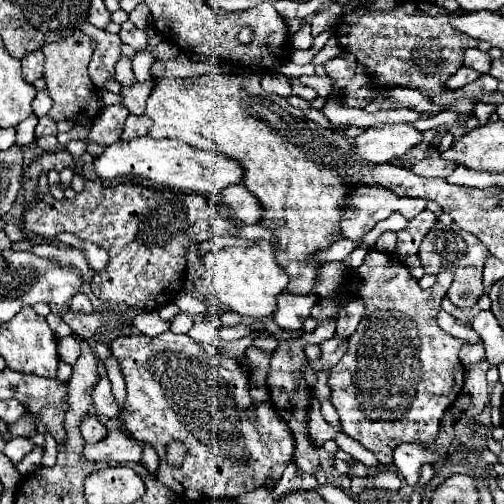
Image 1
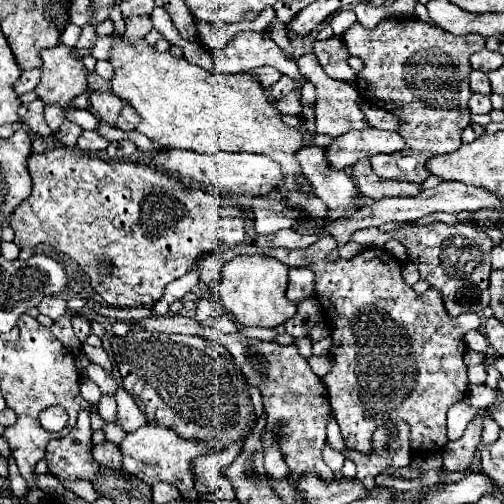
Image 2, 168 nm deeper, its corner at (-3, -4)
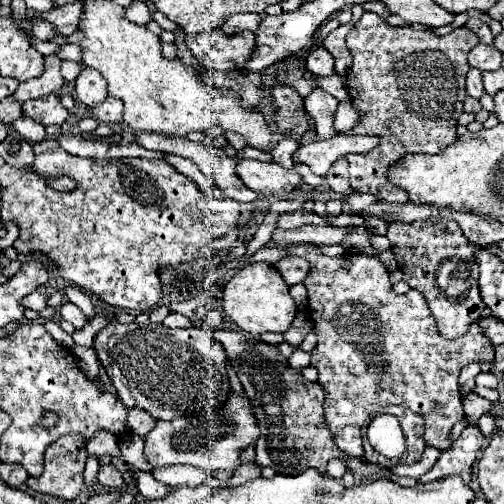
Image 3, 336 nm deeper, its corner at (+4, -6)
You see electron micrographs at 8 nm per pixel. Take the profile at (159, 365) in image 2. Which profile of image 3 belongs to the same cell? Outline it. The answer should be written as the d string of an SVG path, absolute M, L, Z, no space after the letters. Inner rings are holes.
M111 320L97 332L93 348L121 402L127 408L137 406L149 412L155 420L173 420L203 410L217 410L231 394L225 350L221 342L203 328L171 330L153 322L139 326Z

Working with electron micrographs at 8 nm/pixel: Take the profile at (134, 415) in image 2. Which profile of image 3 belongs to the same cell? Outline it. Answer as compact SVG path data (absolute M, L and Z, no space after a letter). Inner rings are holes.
M129 408L127 410L127 424L129 430L139 434L139 436L147 436L151 432L151 428L155 426L155 420L141 408Z

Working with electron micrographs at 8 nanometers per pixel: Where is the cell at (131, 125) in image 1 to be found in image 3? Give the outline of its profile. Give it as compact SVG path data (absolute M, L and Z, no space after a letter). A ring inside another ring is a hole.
M107 98L103 104L99 104L99 108L95 106L93 108L93 114L99 122L103 124L109 124L109 126L117 126L121 124L121 116L123 116L123 108L121 108L121 102L117 98Z

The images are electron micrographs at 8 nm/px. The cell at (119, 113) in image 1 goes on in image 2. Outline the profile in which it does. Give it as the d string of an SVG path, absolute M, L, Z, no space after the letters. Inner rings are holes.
M92 92L90 94L90 108L96 112L96 116L100 120L114 126L116 118L118 118L118 114L122 110L122 102L112 92L108 92L108 94L106 92Z

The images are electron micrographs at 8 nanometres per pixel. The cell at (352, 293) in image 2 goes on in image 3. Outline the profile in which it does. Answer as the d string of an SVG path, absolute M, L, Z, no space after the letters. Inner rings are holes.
M291 244L287 248L263 246L257 250L249 262L275 264L285 256L299 256L309 262L309 274L305 278L305 288L309 292L309 314L315 322L317 346L311 352L311 366L319 372L319 384L325 390L323 416L333 432L337 446L349 456L363 456L361 448L361 428L367 418L373 416L381 406L397 404L417 412L425 418L425 442L439 450L449 448L447 436L455 422L464 418L461 394L459 394L459 372L469 362L491 362L495 348L485 340L477 322L467 328L467 332L457 340L445 340L435 328L435 320L427 308L427 302L419 290L410 289L404 295L395 294L389 282L389 272L377 256L369 254L345 254L339 258L329 258L321 254L315 244Z

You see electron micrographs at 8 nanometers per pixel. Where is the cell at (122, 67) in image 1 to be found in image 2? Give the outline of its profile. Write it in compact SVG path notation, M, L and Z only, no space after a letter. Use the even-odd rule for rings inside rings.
M142 14L142 16L132 16L128 18L126 22L126 32L124 32L124 38L134 42L138 38L144 38L148 32L152 30L152 18L148 14Z

